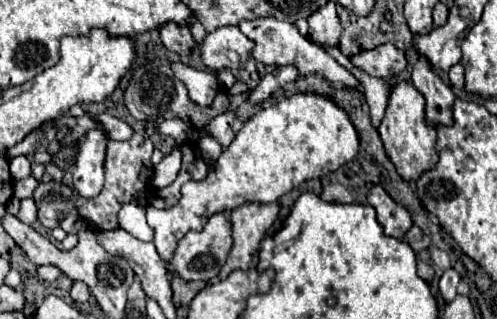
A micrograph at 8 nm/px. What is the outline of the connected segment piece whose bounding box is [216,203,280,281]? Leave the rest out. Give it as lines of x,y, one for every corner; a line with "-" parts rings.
244,203
238,209
228,213
228,221
232,225
232,249
222,271
216,275
216,281
228,277
236,269
250,269
252,255
258,249
264,233
278,219
278,203

